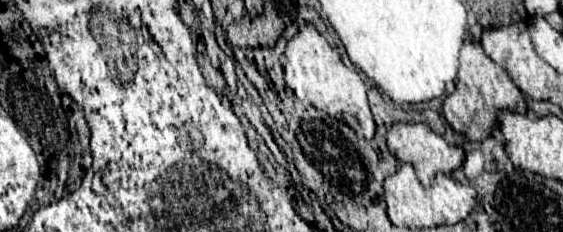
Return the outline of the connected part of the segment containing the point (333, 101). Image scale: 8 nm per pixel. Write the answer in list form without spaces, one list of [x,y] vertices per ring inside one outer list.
[[[312,23],[304,25],[288,41],[284,55],[286,55],[286,65],[284,65],[286,85],[296,93],[296,97],[300,101],[314,105],[324,115],[344,121],[364,139],[374,137],[376,123],[374,123],[370,107],[368,107],[366,85],[364,85],[362,77],[354,69],[348,69],[342,63],[338,51],[330,47],[330,43],[316,31],[316,27]]]

